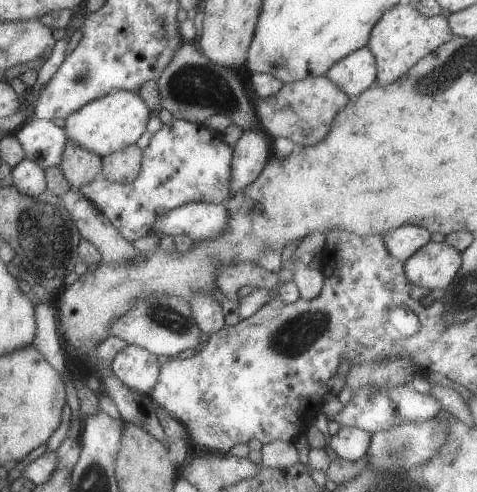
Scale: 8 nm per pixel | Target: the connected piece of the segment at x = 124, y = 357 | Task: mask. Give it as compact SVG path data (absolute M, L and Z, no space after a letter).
M129 344L120 351L111 365L112 372L132 390L149 395L160 374L157 355Z

